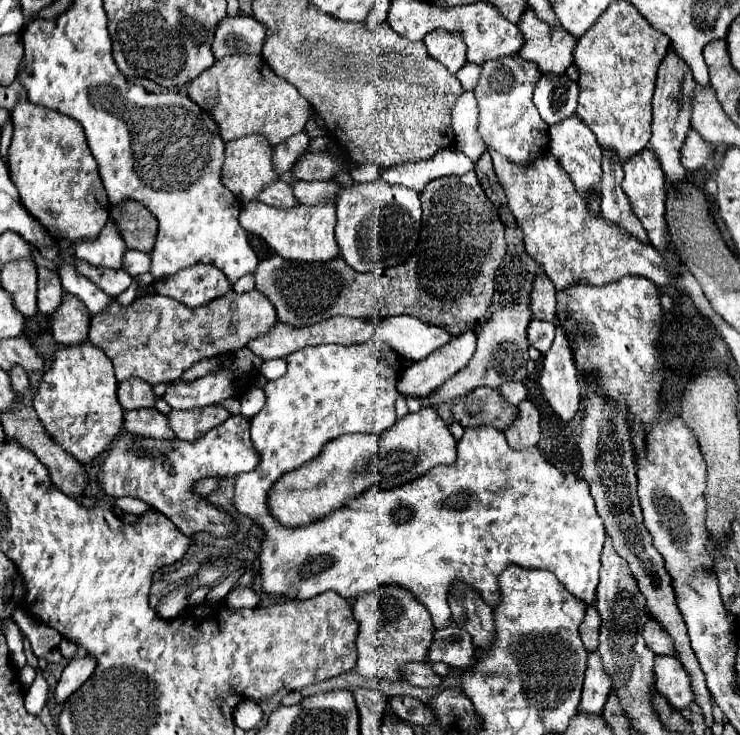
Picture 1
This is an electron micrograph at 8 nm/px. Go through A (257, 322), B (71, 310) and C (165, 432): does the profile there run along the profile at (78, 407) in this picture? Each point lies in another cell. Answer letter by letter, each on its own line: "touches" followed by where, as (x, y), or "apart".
A: touches (107, 356)
B: touches (76, 344)
C: touches (122, 420)

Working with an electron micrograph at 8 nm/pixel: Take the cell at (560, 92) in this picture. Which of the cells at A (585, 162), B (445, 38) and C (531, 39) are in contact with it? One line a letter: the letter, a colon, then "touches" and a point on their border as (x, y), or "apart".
A: touches (561, 121)
B: apart
C: touches (553, 73)

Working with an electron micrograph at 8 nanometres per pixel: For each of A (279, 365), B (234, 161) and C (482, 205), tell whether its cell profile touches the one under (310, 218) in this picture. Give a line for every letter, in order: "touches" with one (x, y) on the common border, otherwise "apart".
A: apart
B: touches (249, 201)
C: touches (305, 261)

